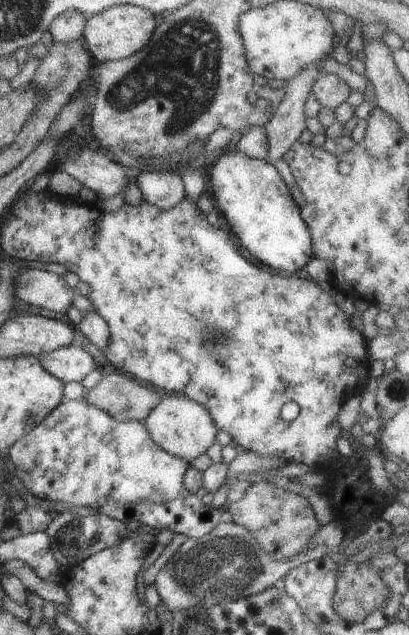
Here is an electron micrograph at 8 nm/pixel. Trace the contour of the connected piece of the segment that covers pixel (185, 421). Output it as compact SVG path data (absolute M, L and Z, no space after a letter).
M163 395L162 399L154 406L142 420L151 440L169 454L191 462L203 454L214 441L218 428L213 424L211 416L201 404L186 396Z

